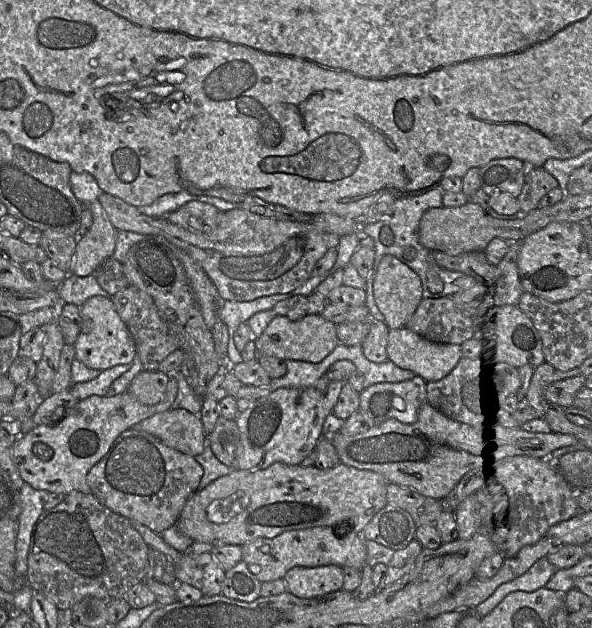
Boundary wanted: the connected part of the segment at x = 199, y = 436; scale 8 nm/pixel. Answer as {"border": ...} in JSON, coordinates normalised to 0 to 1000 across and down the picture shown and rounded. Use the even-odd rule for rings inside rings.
{"border":[[[285,651],[242,669],[236,683],[260,693],[279,709],[299,718],[331,728],[345,720],[348,693],[343,674],[336,662],[314,651]]]}

